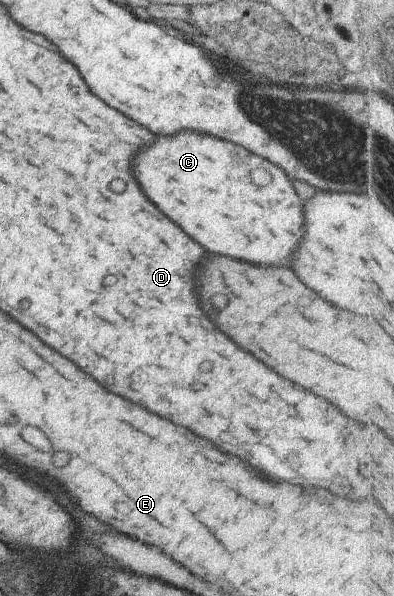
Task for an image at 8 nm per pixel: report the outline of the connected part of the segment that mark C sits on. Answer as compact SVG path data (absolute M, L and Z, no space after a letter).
M175 134L155 136L149 148L143 148L133 158L133 178L141 192L151 200L161 214L177 224L189 238L213 254L231 256L245 262L279 266L287 264L287 256L293 252L301 236L301 200L297 198L291 182L276 164L249 154L233 142L221 138L209 138L207 134Z

